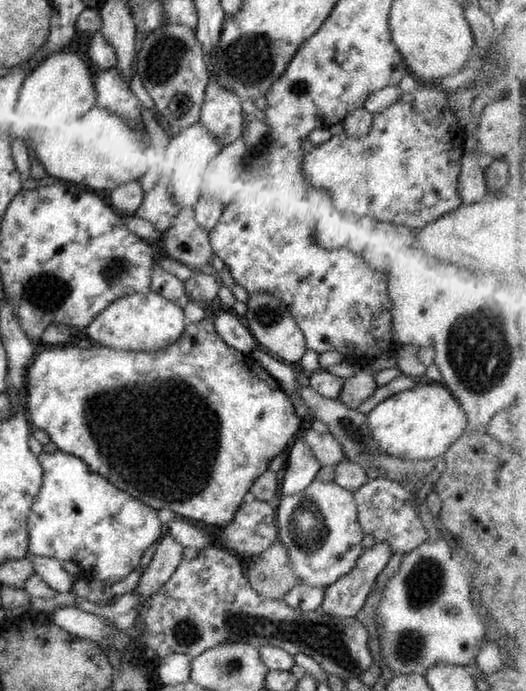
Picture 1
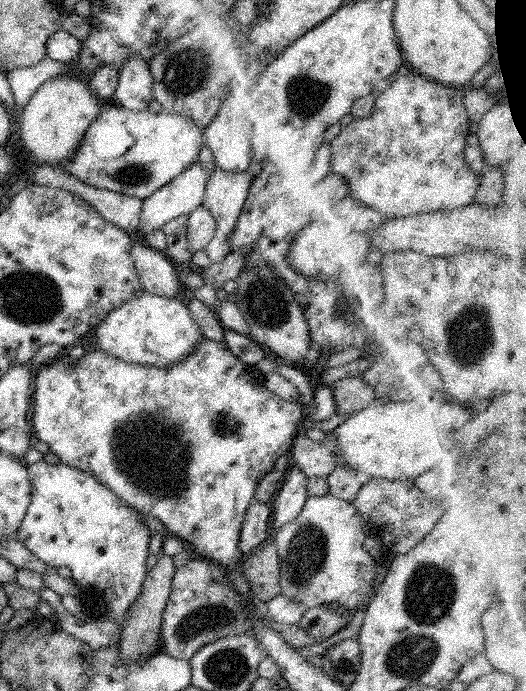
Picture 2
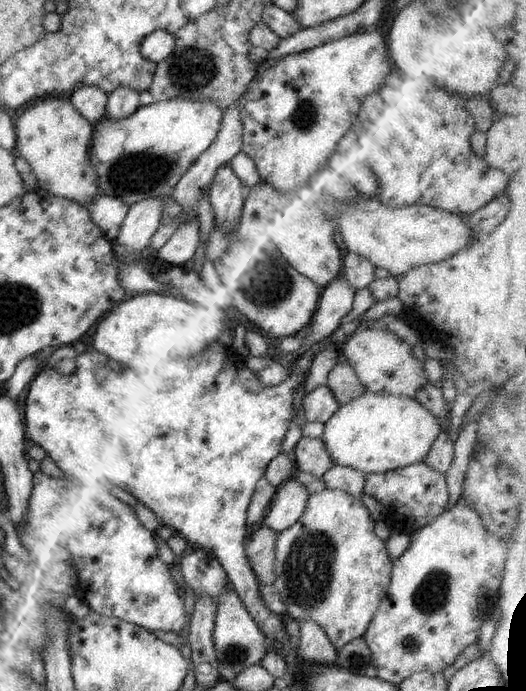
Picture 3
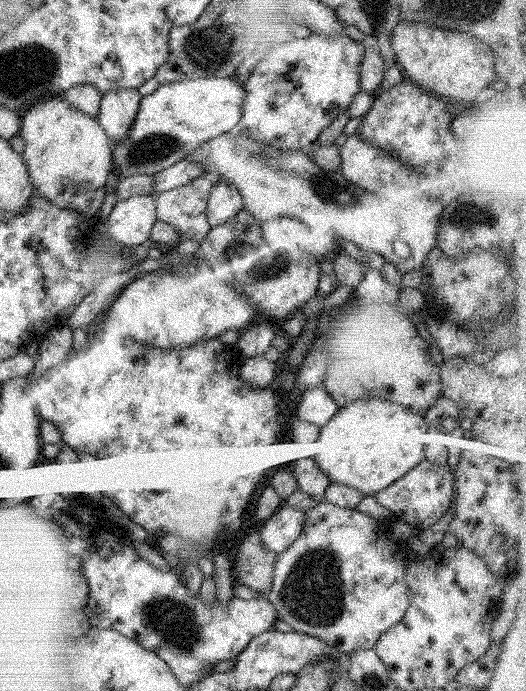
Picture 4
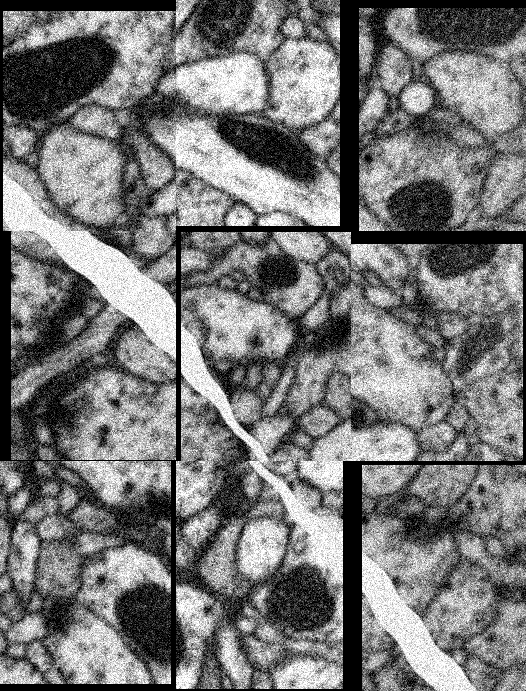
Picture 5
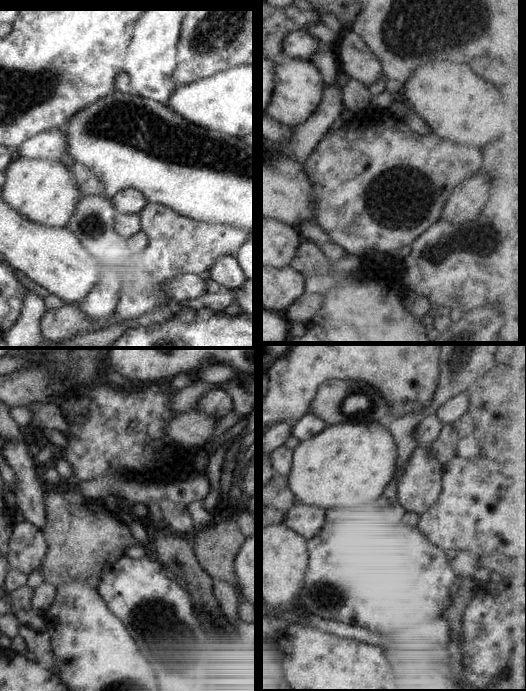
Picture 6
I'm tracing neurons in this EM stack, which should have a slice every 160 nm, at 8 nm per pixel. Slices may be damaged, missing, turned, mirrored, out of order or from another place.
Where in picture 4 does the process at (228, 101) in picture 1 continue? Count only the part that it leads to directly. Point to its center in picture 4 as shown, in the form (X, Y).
(224, 204)

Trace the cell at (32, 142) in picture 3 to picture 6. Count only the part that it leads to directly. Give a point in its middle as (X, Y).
(43, 190)

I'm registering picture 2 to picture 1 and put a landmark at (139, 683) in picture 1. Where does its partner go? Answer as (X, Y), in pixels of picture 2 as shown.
(138, 688)

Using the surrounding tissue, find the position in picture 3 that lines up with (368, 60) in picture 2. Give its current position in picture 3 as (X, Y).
(368, 74)

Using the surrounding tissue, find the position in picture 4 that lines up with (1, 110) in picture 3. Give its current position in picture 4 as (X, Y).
(1, 90)

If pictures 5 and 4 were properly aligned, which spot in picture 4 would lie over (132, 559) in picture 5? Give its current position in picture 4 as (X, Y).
(152, 572)

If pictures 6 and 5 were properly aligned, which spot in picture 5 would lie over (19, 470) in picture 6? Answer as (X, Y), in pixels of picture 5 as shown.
(16, 466)

